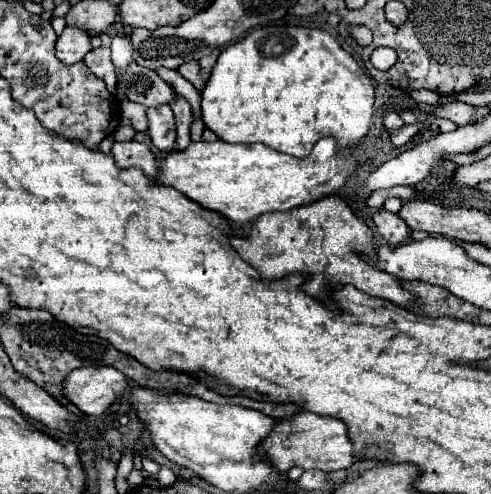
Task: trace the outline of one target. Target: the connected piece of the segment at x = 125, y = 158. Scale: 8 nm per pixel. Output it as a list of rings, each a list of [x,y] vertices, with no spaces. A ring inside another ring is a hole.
[[[127,141],[127,143],[115,143],[111,149],[111,155],[115,157],[115,165],[119,169],[129,169],[137,167],[141,169],[149,179],[155,179],[157,175],[157,165],[155,165],[155,155],[145,143],[137,141]]]

